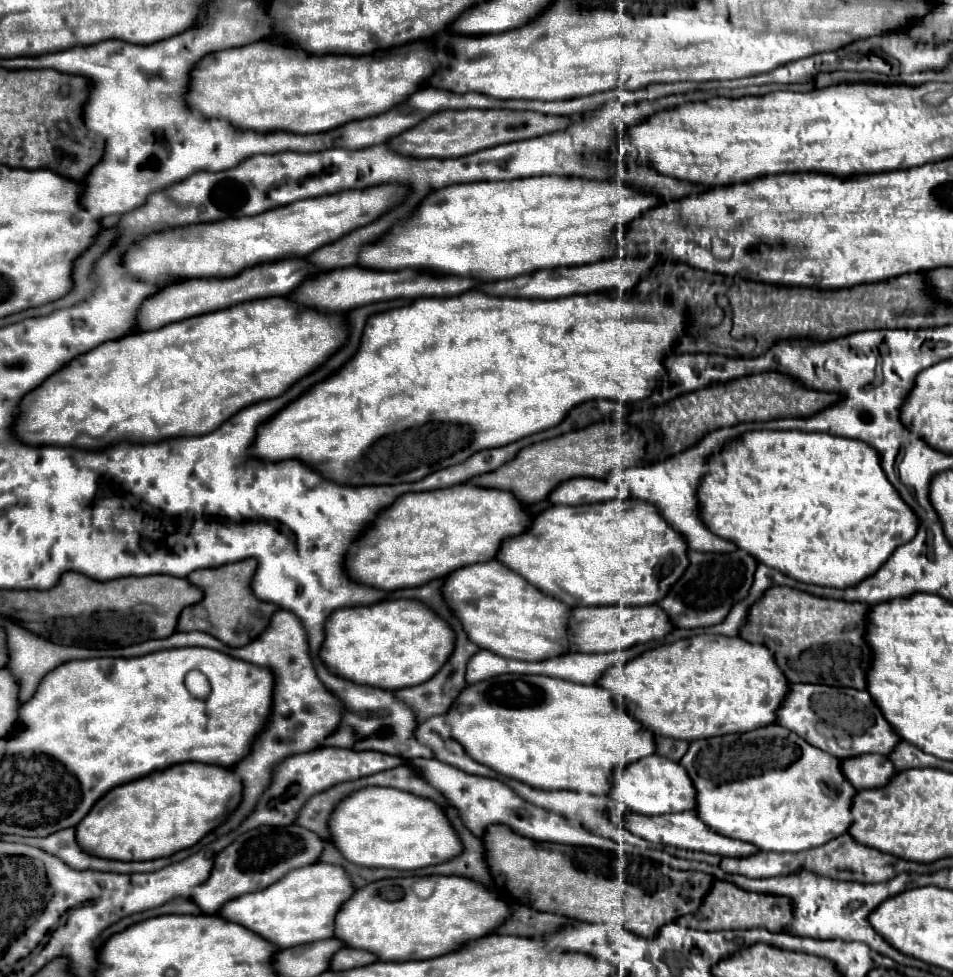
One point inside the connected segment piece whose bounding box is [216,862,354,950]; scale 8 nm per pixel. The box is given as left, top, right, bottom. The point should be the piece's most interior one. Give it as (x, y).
(300, 908)

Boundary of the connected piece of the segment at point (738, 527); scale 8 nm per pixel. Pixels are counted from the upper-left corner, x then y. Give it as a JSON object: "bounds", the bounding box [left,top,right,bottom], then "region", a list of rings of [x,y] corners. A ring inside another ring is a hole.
{"bounds":[698,430,918,588],"region":[[[802,430],[746,432],[746,434],[740,434],[738,438],[728,440],[720,452],[710,454],[710,458],[706,462],[704,478],[700,478],[700,484],[698,484],[698,516],[706,524],[706,528],[710,528],[710,532],[718,534],[720,538],[724,538],[728,542],[734,542],[738,548],[742,548],[750,556],[754,556],[758,562],[762,562],[770,568],[776,568],[794,580],[800,580],[806,584],[818,584],[818,586],[832,586],[832,588],[848,588],[848,586],[854,586],[860,580],[872,576],[900,544],[906,544],[910,538],[914,538],[914,534],[916,534],[914,528],[918,526],[916,514],[910,510],[908,504],[904,504],[902,498],[898,498],[898,492],[894,490],[894,486],[890,486],[884,470],[880,468],[880,458],[874,448],[870,448],[858,440],[838,438],[838,436],[830,436],[830,434],[818,434],[818,432],[802,432]]]}

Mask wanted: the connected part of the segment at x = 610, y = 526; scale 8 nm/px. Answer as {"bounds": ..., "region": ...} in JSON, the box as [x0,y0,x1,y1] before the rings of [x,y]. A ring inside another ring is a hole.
{"bounds":[496,498,688,606],"region":[[[624,498],[582,506],[550,506],[540,512],[522,536],[510,536],[502,540],[496,560],[522,578],[526,578],[540,592],[574,606],[644,606],[656,604],[668,592],[668,588],[682,576],[688,566],[686,542],[674,532],[658,514],[658,510],[646,502]]]}

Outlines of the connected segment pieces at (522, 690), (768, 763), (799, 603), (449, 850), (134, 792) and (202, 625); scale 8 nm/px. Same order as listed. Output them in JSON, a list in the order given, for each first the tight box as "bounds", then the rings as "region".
[{"bounds":[446,674,654,794],"region":[[[502,674],[490,680],[468,684],[446,712],[450,734],[474,758],[502,776],[518,778],[538,790],[578,790],[606,794],[610,772],[644,756],[654,754],[654,736],[644,730],[626,710],[618,708],[612,696],[588,684],[576,684],[550,676]]]},{"bounds":[680,724,856,852],"region":[[[770,724],[770,726],[762,726],[750,732],[742,732],[742,734],[726,734],[726,736],[716,736],[716,738],[704,738],[704,740],[694,740],[690,742],[688,752],[682,756],[680,766],[686,768],[686,772],[690,774],[694,788],[698,790],[698,806],[694,808],[694,812],[698,814],[698,818],[702,818],[702,822],[706,822],[706,826],[714,826],[714,830],[718,830],[718,834],[726,834],[726,838],[738,838],[742,842],[750,842],[754,844],[758,850],[766,850],[766,852],[798,852],[798,850],[808,850],[812,846],[822,846],[824,842],[836,838],[838,834],[844,834],[848,830],[848,826],[852,824],[852,814],[850,814],[850,802],[852,796],[856,794],[854,786],[844,778],[844,774],[840,776],[840,760],[824,754],[822,750],[810,746],[804,738],[800,738],[798,734],[778,726],[778,724]]]},{"bounds":[740,586,870,690],"region":[[[772,586],[748,610],[740,636],[746,642],[758,642],[772,650],[774,662],[788,682],[810,682],[826,686],[846,686],[864,690],[866,672],[870,668],[870,648],[864,642],[868,606],[860,602],[844,602],[818,598],[798,592],[790,586]]]},{"bounds":[330,786,462,870],"region":[[[368,786],[350,792],[330,814],[330,842],[352,864],[364,868],[416,870],[446,862],[462,852],[462,844],[432,800],[396,788]]]},{"bounds":[76,762,242,862],"region":[[[184,762],[112,788],[76,826],[76,842],[92,856],[120,862],[154,860],[200,842],[234,810],[242,784],[230,768]]]},{"bounds":[176,560,278,646],"region":[[[242,560],[242,562],[224,564],[220,568],[206,568],[192,572],[188,580],[204,592],[204,598],[198,604],[188,606],[180,612],[176,630],[206,632],[222,640],[226,646],[244,646],[252,642],[260,632],[264,632],[262,628],[268,626],[266,622],[270,622],[274,610],[278,610],[278,606],[270,602],[262,602],[252,594],[250,580],[254,570],[256,570],[256,560]]]}]

